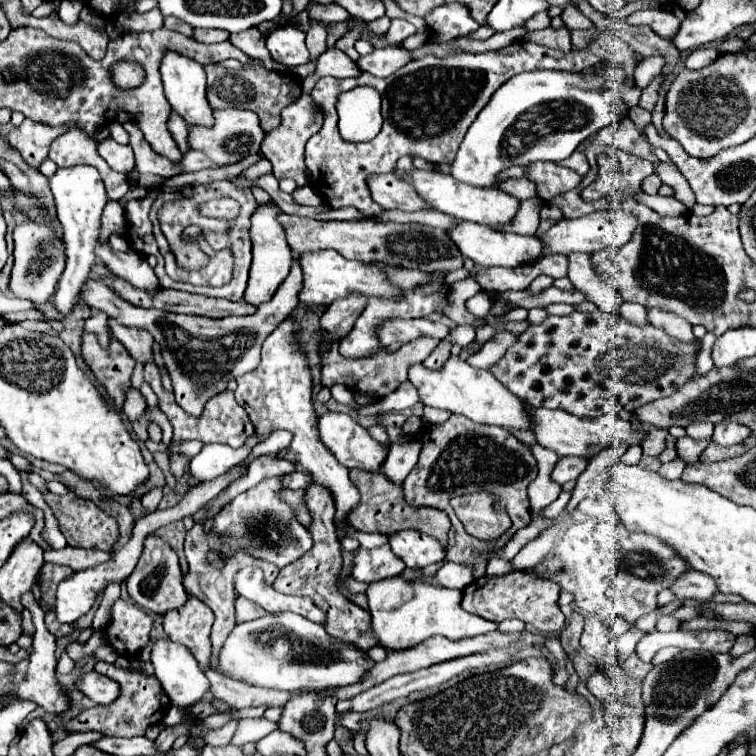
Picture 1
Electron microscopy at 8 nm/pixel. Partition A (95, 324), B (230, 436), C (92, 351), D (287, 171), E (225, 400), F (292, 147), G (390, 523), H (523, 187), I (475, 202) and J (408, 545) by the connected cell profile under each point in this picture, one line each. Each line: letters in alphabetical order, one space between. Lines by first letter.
A
B E
C
D F
G
H
I
J

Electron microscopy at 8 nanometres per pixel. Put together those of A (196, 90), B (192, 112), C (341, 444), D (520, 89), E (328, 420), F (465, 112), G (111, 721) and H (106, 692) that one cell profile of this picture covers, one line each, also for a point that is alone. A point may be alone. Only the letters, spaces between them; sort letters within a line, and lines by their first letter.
A B
C E
D
F
G
H

